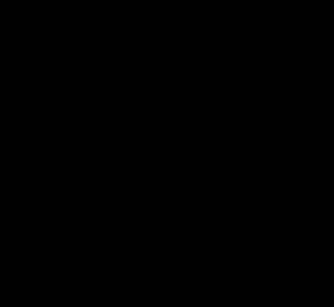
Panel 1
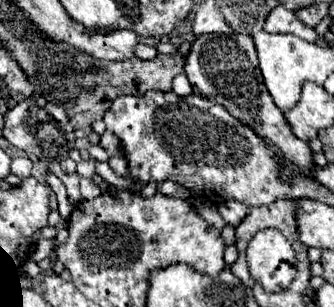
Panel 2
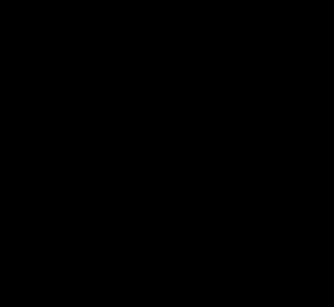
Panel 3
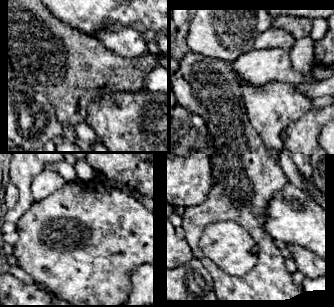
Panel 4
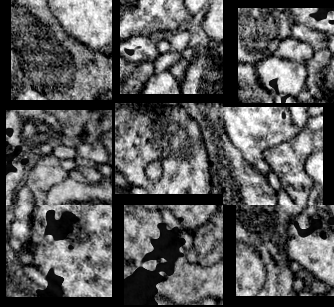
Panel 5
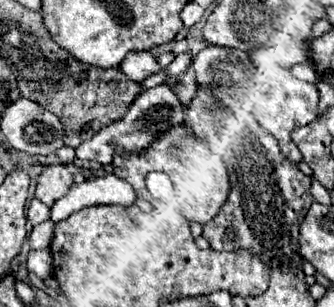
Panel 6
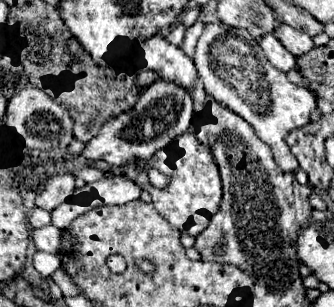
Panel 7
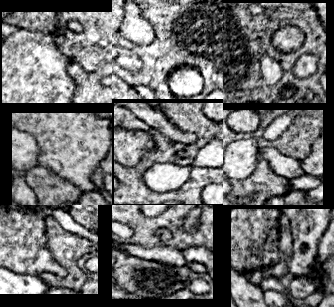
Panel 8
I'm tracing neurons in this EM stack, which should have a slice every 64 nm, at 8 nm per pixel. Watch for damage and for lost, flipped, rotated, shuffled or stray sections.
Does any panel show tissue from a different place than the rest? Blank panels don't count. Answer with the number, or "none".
8

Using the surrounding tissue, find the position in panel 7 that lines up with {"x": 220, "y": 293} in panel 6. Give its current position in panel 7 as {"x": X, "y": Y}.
{"x": 209, "y": 303}

